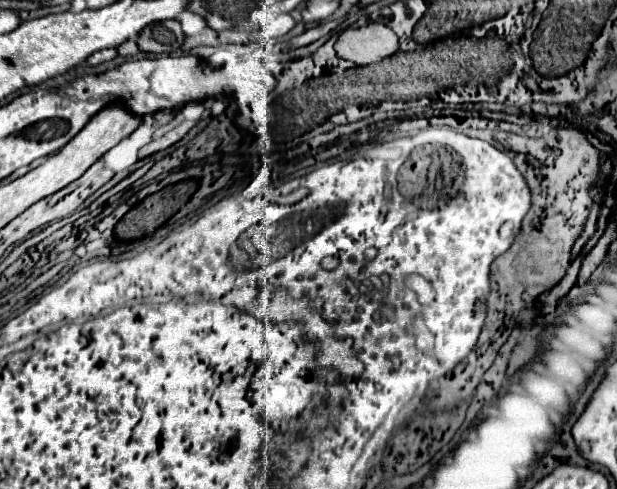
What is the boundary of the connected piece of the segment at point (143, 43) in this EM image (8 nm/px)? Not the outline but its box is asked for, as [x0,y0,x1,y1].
[136,28,166,54]

